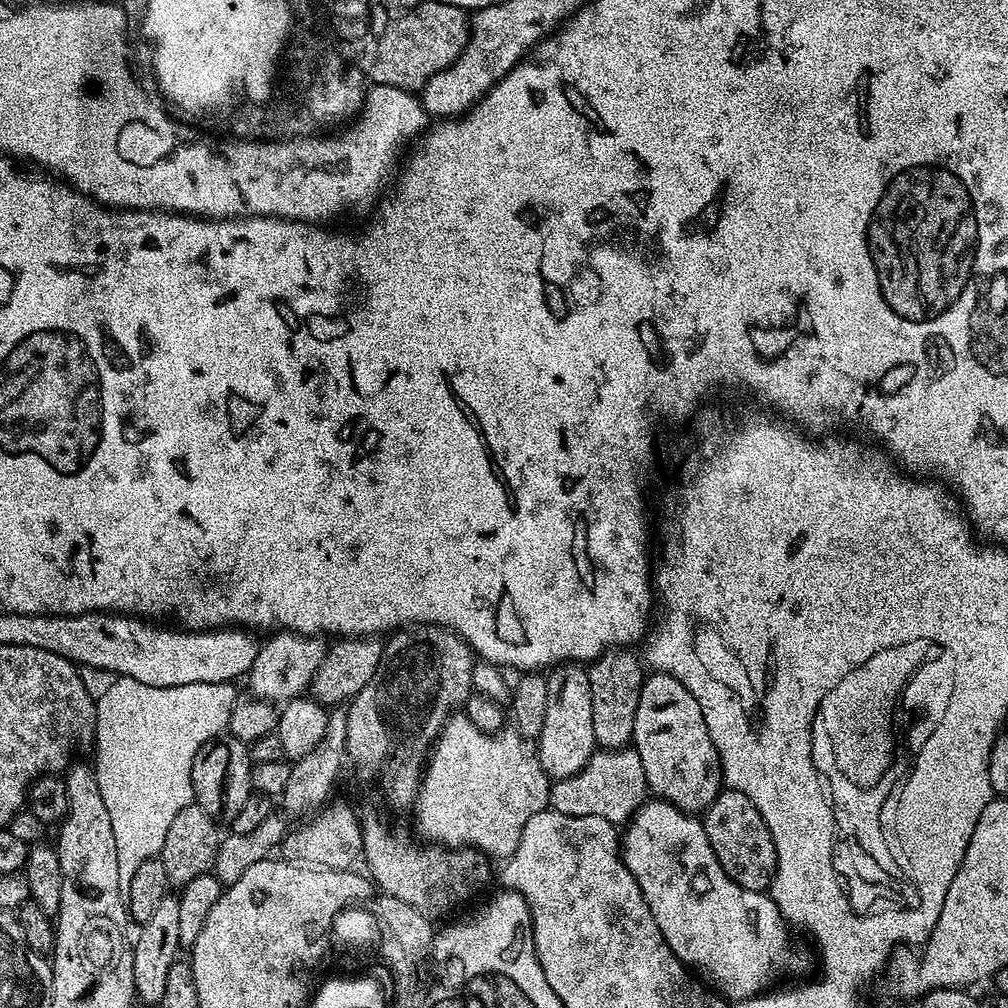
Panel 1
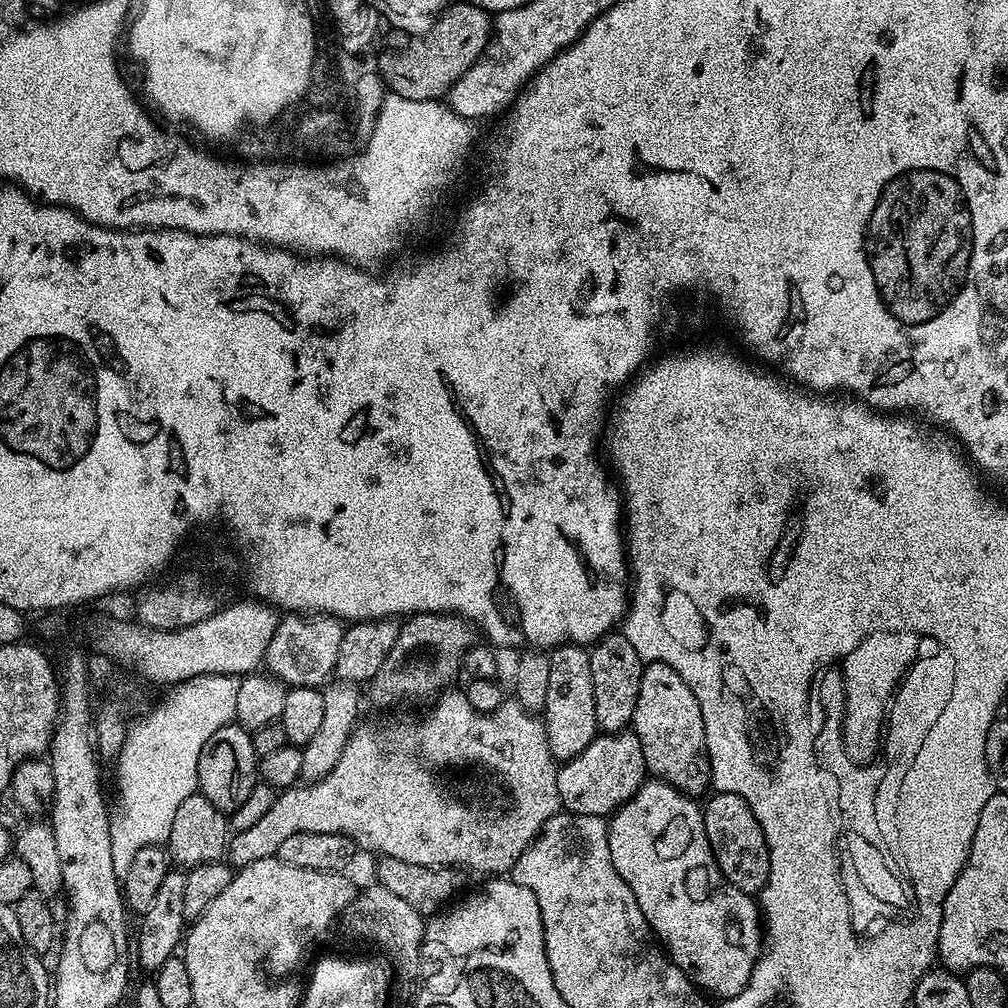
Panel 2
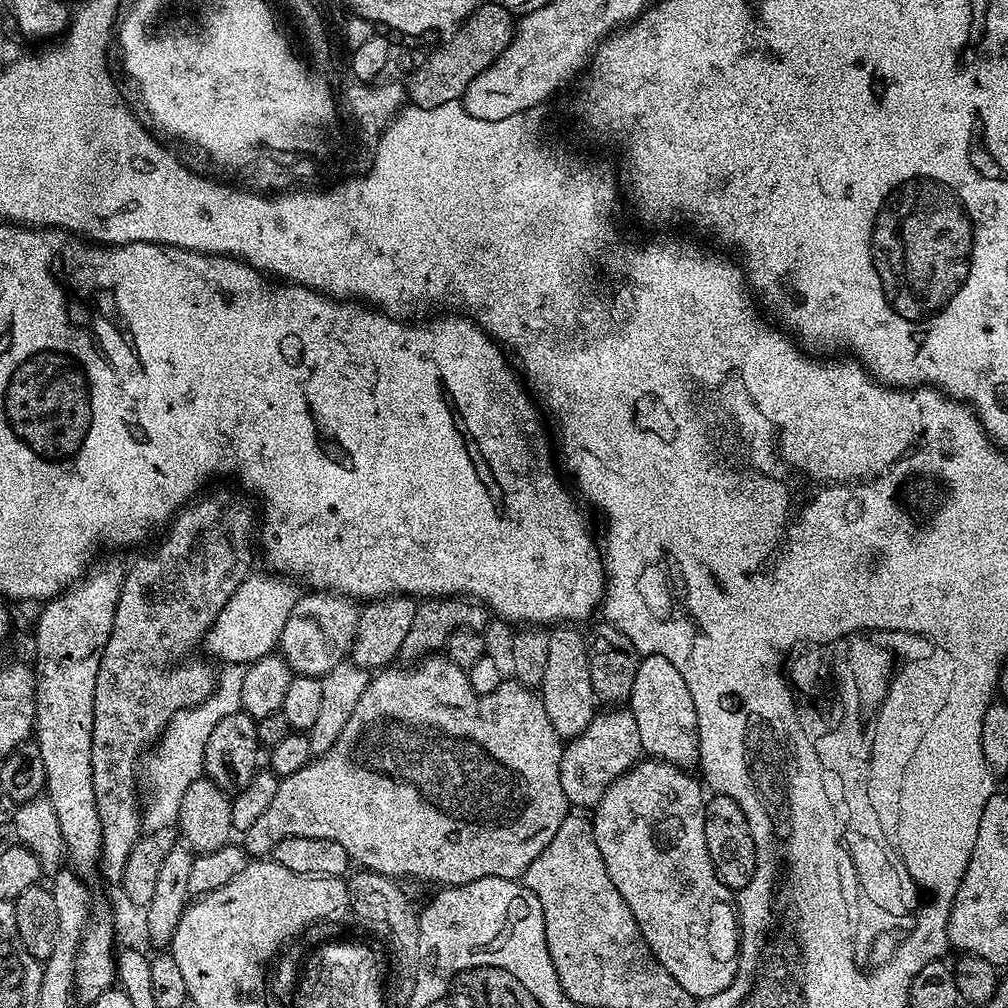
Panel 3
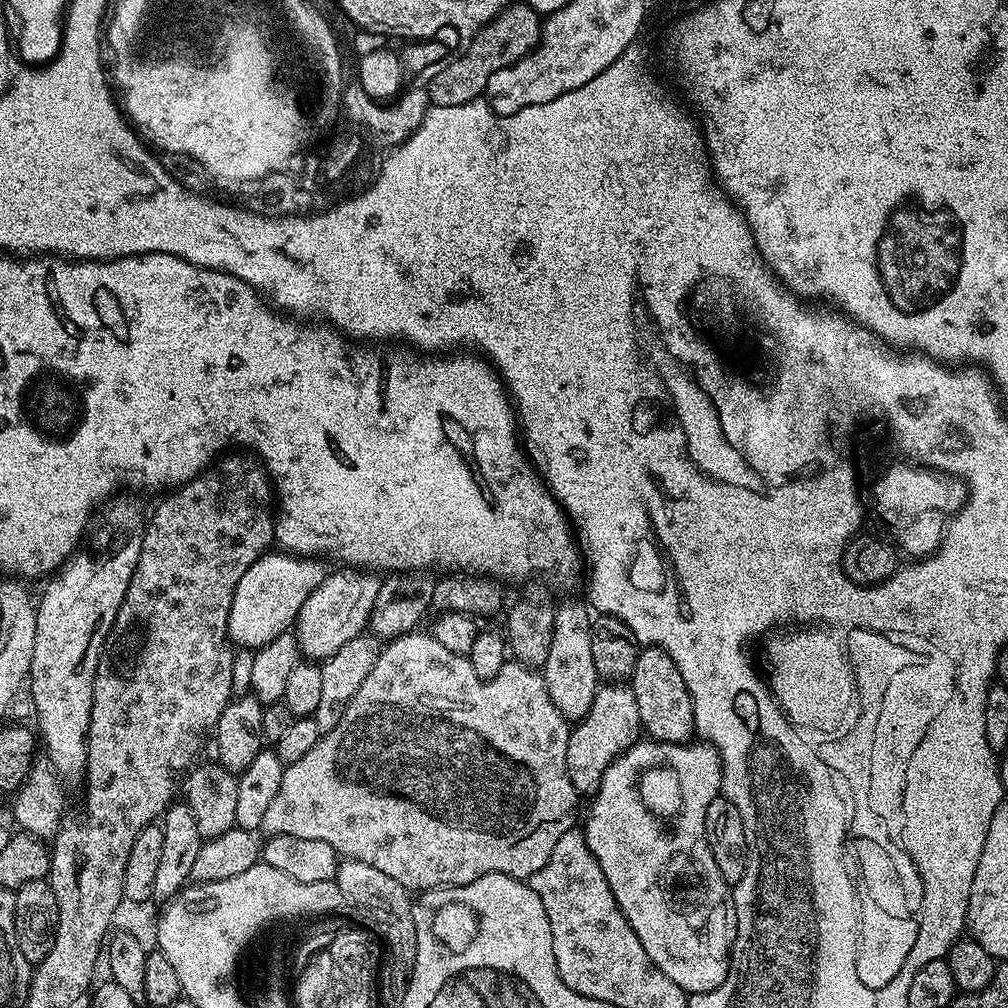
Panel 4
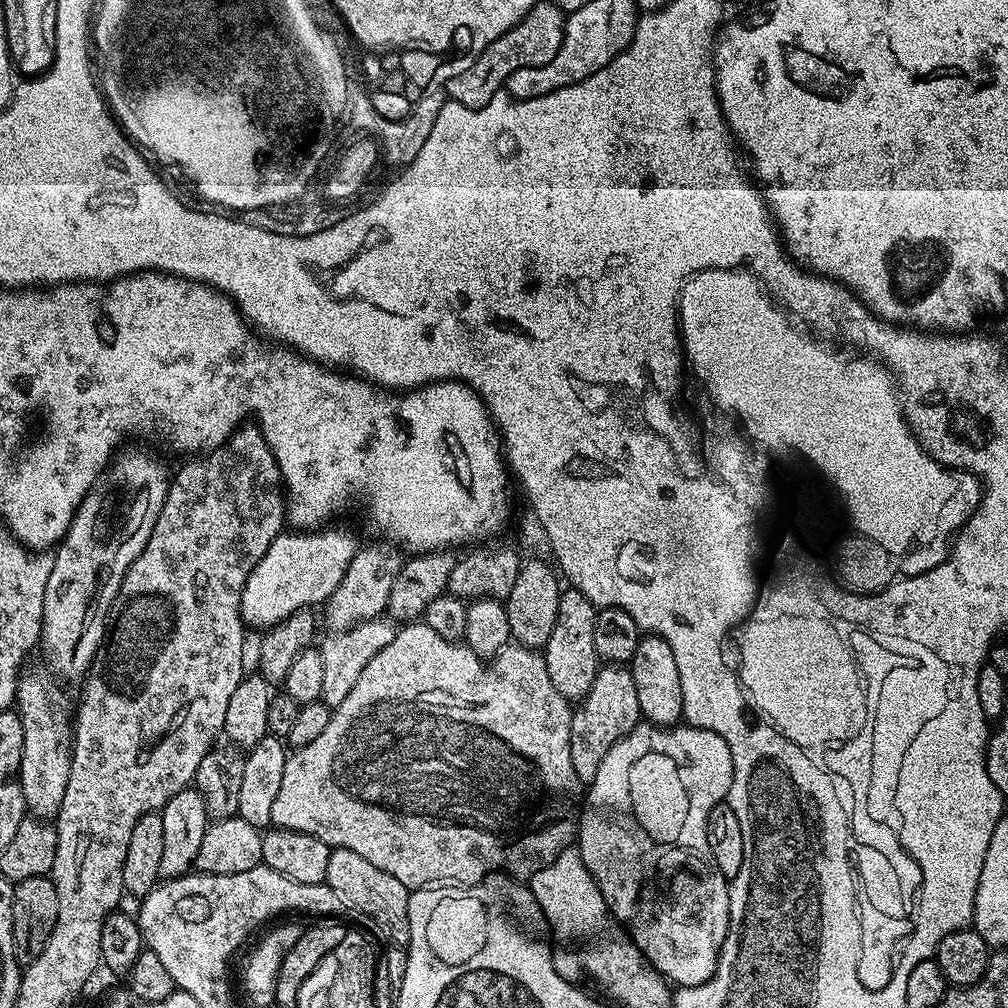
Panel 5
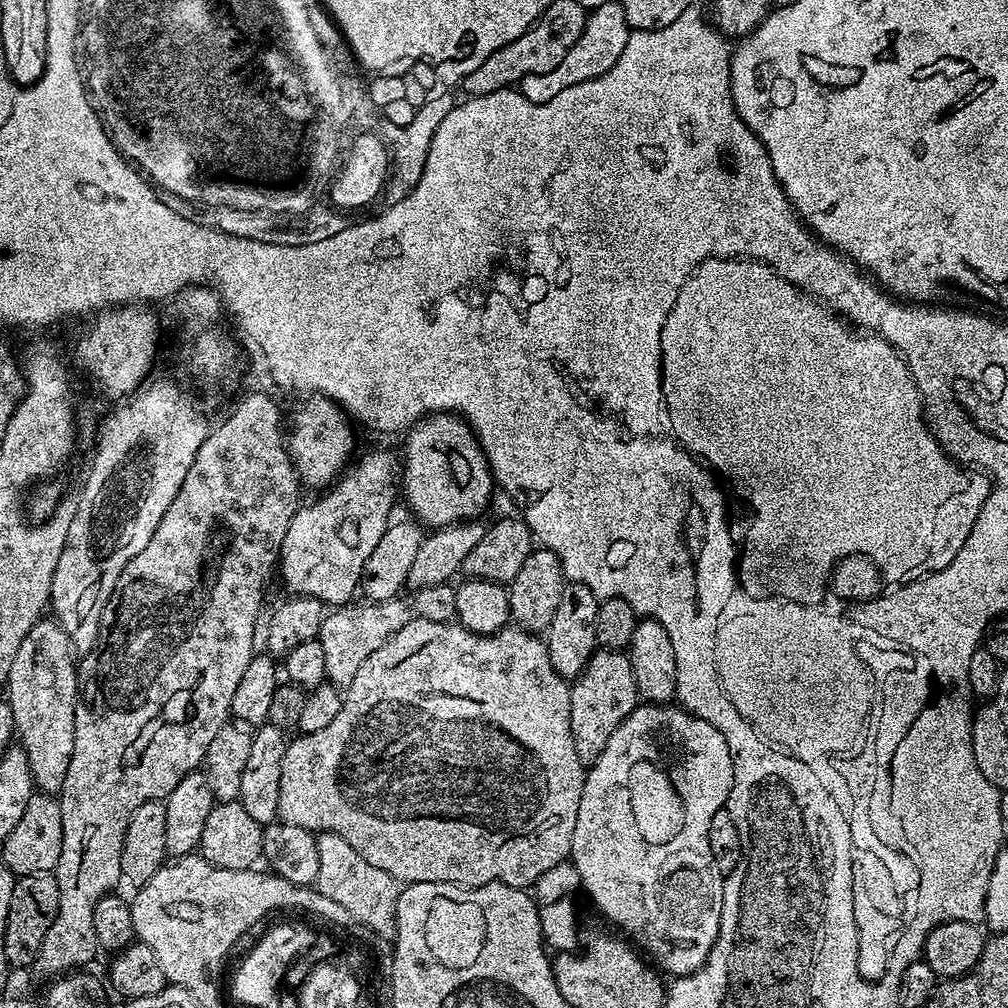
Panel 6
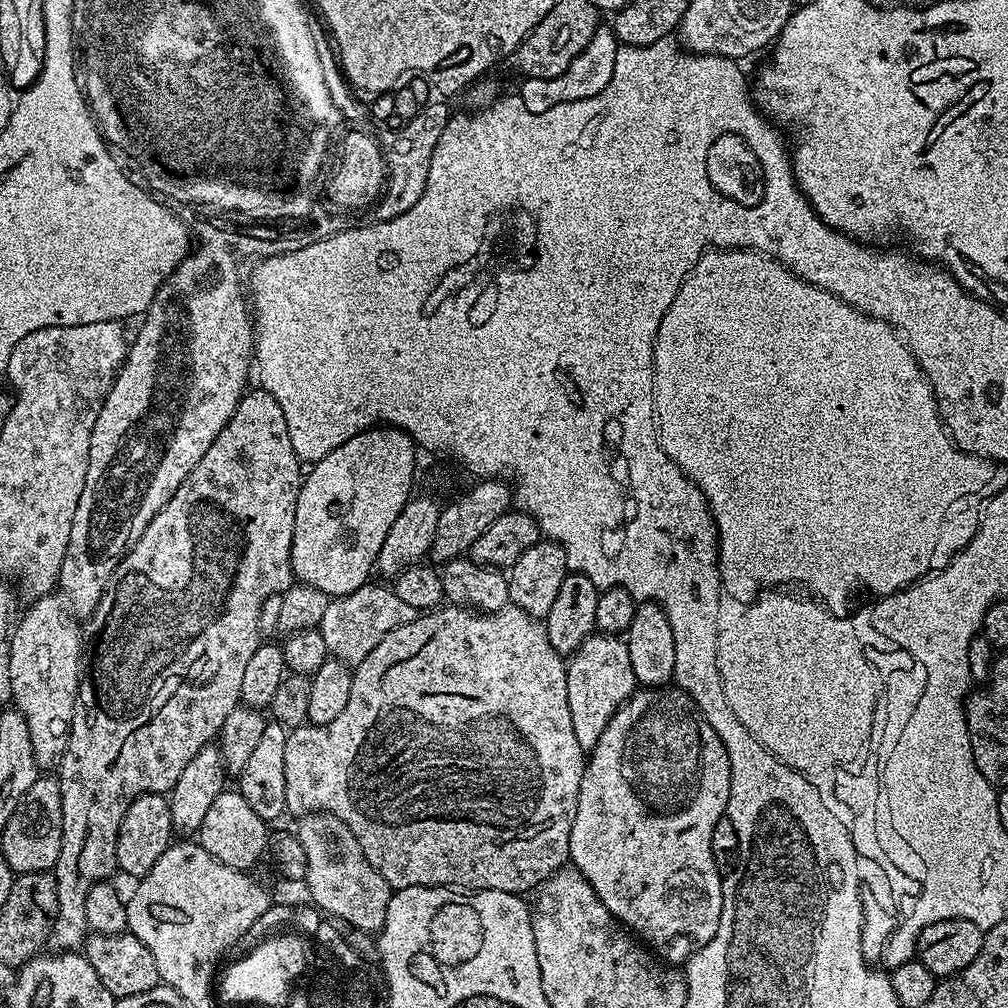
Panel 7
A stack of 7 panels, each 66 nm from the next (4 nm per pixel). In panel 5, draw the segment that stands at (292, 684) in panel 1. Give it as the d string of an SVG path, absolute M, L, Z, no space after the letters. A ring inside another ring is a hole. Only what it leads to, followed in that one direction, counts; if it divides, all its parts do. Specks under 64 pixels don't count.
M384 546L388 548L364 548L361 547L342 582L338 582L338 590L330 594L330 598L323 605L322 620L329 624L333 633L344 632L347 628L353 628L363 620L375 620L387 609L390 598L390 586L394 586L394 578L398 578L400 567L404 565L405 557L401 549L396 546Z

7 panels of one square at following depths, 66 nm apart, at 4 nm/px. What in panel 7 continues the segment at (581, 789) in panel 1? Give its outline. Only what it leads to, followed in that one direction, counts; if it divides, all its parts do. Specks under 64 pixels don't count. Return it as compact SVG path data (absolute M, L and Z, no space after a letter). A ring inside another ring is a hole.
M593 634L572 653L566 667L566 702L570 702L570 719L578 746L590 750L598 746L602 730L610 726L610 718L620 709L638 685L634 678L634 666L630 666L630 650L620 636Z

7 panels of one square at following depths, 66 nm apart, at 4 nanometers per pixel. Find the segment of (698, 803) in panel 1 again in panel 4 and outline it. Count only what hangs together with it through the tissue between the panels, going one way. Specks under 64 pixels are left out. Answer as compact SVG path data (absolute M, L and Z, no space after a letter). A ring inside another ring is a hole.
M641 647L630 677L630 687L638 701L640 727L651 739L667 744L683 744L693 739L696 723L690 690L686 690L682 673L678 666L674 666L674 658L670 658L664 648Z

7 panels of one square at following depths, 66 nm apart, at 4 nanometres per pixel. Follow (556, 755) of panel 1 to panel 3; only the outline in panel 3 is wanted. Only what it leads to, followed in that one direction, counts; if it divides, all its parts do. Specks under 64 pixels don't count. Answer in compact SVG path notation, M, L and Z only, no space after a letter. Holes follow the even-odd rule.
M556 626L548 632L550 651L546 658L546 674L538 688L540 701L546 706L546 714L554 730L565 741L580 736L596 716L598 701L594 682L590 682L590 658L585 633L576 626Z

